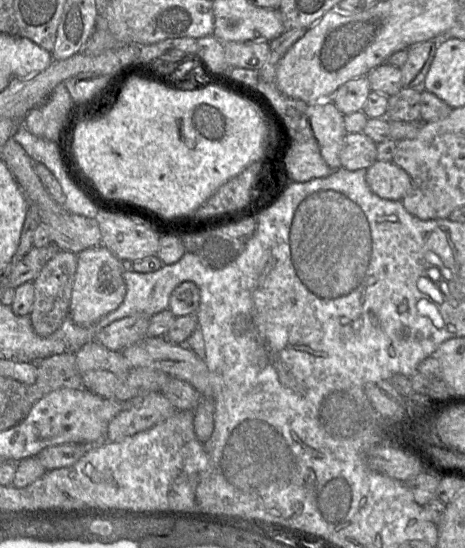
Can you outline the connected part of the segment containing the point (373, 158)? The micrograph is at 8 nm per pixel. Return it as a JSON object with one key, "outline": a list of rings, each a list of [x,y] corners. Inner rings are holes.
{"outline":[[[347,133],[339,157],[343,169],[368,169],[377,161],[377,144],[363,133]]]}

